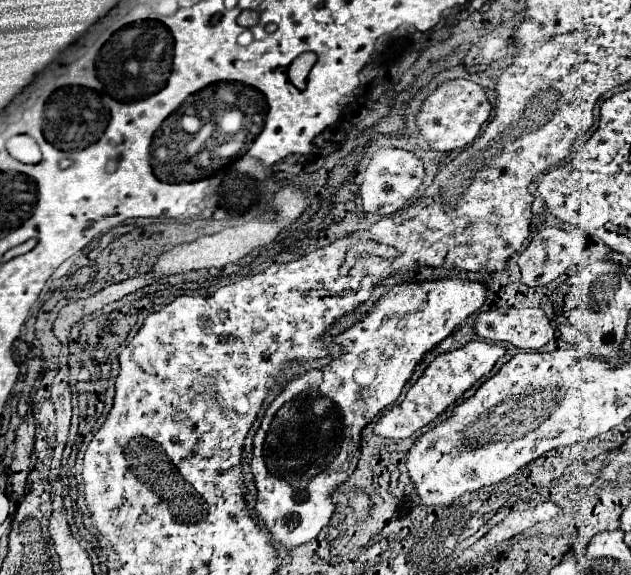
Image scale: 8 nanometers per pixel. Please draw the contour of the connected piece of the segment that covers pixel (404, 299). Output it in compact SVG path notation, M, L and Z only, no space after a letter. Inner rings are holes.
M452 276L452 278L438 278L438 280L424 280L424 282L420 282L420 280L410 280L410 282L394 284L394 286L388 288L388 294L384 294L384 296L372 306L372 310L366 312L366 316L364 316L362 320L358 320L356 324L348 326L344 332L340 332L340 334L336 334L336 336L332 338L334 344L342 346L342 352L340 352L334 360L330 360L328 366L324 366L324 368L320 368L320 370L302 372L302 374L294 376L292 380L288 380L288 382L282 386L282 390L280 390L280 394L276 396L276 400L274 400L274 402L268 406L268 410L264 412L262 422L260 422L260 428L258 428L256 434L254 434L254 450L252 450L252 462L250 462L250 472L252 472L252 476L254 476L254 484L256 484L256 490L258 490L258 492L256 492L256 506L254 506L254 510L256 510L258 518L266 524L266 530L272 534L272 538L274 538L276 542L280 542L284 548L296 548L296 546L302 546L304 542L310 542L312 538L318 536L318 532L328 524L330 516L334 514L334 502L330 500L332 490L334 490L338 484L342 484L342 482L354 472L354 468L356 468L356 462L358 462L358 456L360 456L360 444L358 444L358 442L360 442L360 430L362 430L368 422L372 422L372 418L374 418L380 410L384 410L384 408L388 408L388 406L392 406L392 404L396 402L396 398L400 396L404 384L410 380L410 376L412 376L416 364L422 360L422 356L424 356L428 350L432 350L436 344L440 344L446 336L450 336L450 334L454 332L454 328L456 328L460 322L464 322L470 314L478 312L478 310L486 304L486 298L488 298L488 286L486 286L486 284L482 284L482 282L472 282L472 280L462 280L462 278L456 278L456 276Z

